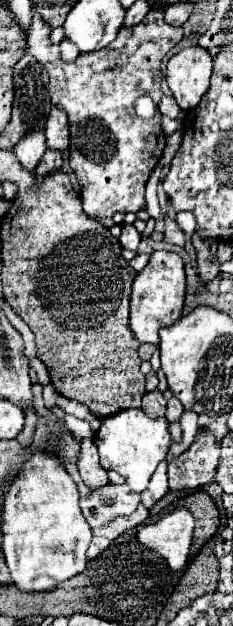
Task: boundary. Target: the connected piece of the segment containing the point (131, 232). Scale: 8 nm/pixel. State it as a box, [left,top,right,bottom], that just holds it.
[119,224,141,250]

